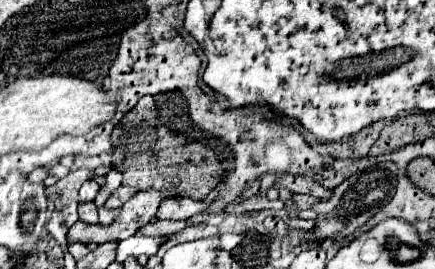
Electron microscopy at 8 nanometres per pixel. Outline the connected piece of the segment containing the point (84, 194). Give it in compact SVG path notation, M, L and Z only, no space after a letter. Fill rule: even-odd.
M87 180L87 182L81 186L81 190L79 190L79 202L81 202L81 204L91 202L91 200L95 198L97 190L99 190L99 184L97 184L95 180Z

